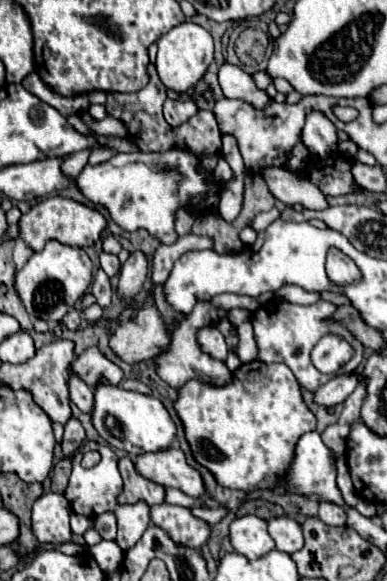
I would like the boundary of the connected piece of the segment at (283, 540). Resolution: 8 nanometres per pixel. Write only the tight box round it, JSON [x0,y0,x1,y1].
[268,515,304,553]

